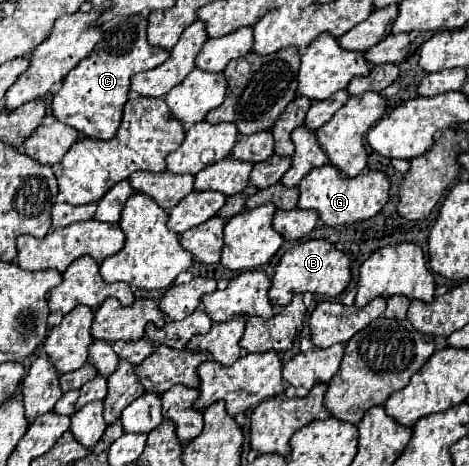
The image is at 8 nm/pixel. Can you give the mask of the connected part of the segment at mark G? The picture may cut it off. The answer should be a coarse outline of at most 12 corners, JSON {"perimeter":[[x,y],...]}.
{"perimeter":[[337,166],[311,170],[299,208],[327,226],[375,216],[389,198],[381,170],[345,178]]}

